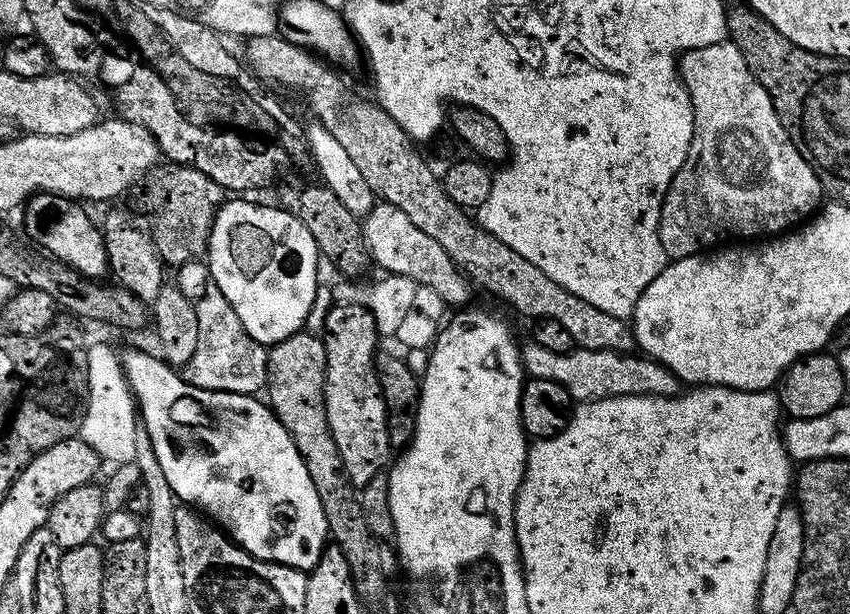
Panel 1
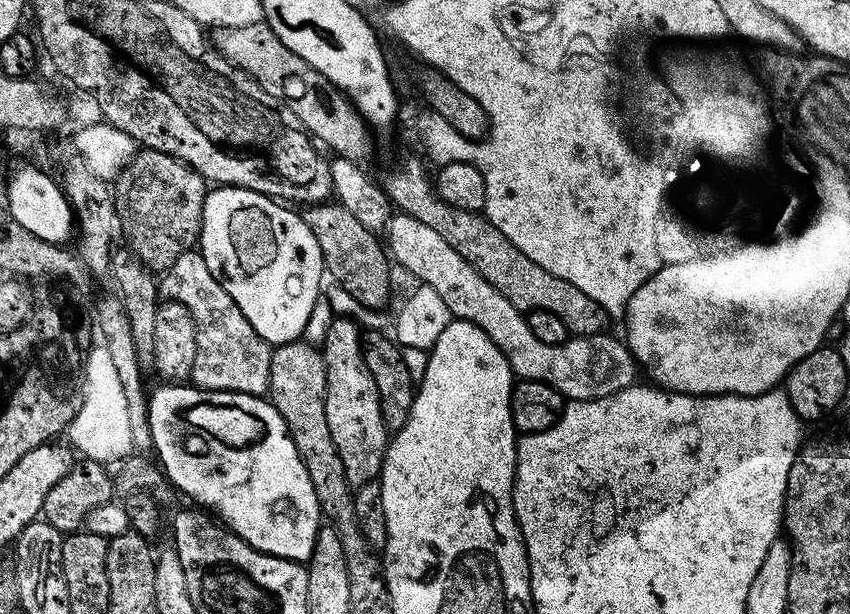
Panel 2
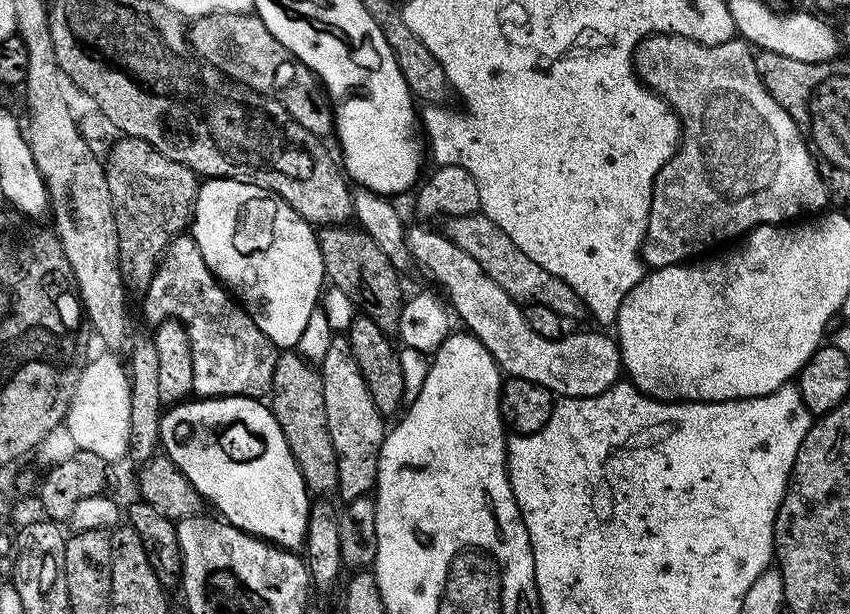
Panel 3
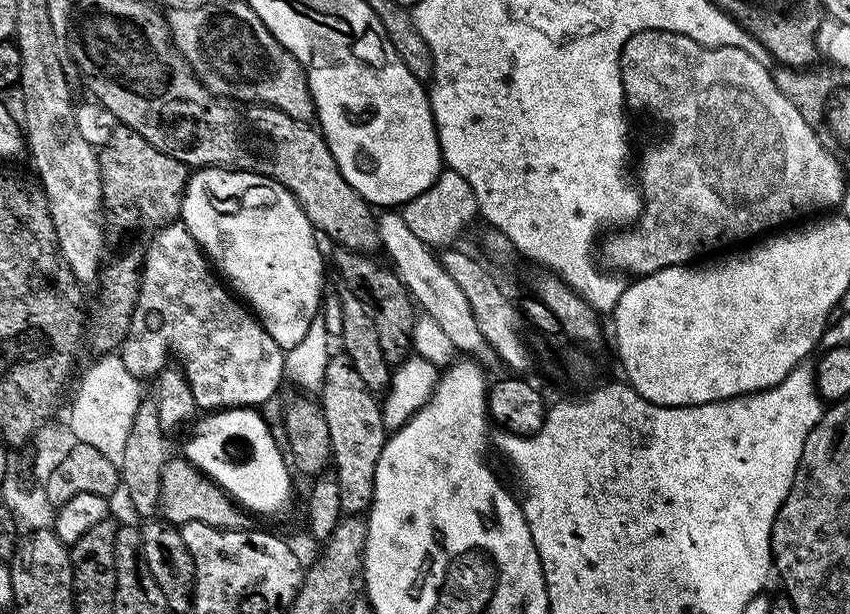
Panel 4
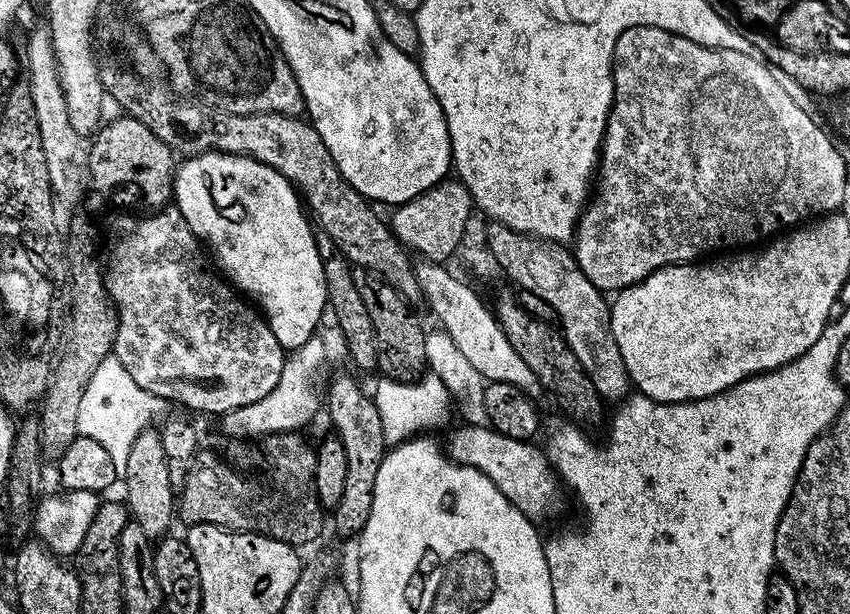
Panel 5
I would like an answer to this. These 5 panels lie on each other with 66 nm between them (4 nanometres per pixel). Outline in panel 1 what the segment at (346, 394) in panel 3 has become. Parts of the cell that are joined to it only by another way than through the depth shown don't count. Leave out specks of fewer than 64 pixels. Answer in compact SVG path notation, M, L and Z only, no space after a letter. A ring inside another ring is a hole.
M333 303L326 314L322 339L326 346L326 418L330 426L330 434L334 434L334 443L338 445L338 454L342 454L342 462L346 466L346 474L356 489L366 486L374 474L384 472L389 463L390 445L386 434L386 402L382 398L382 390L376 373L376 354L378 351L378 333L374 314L360 305L342 305Z

